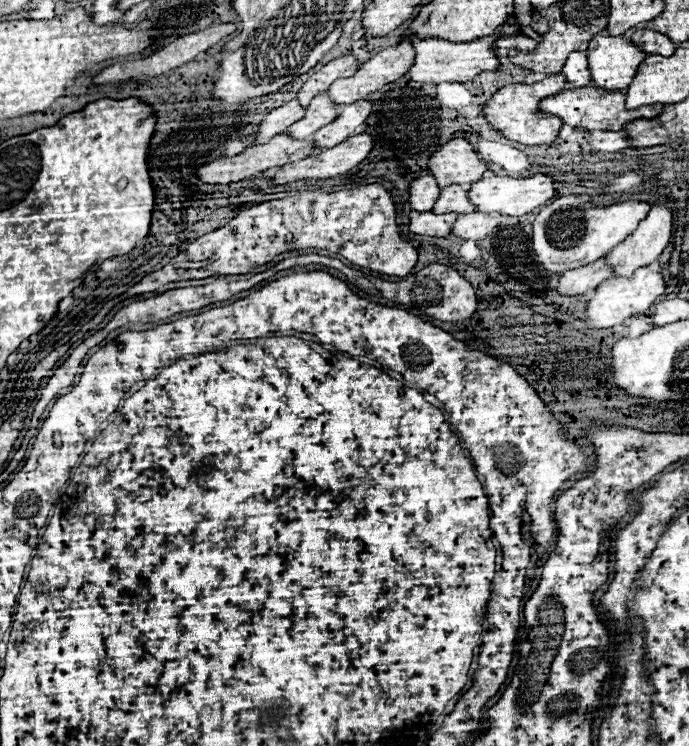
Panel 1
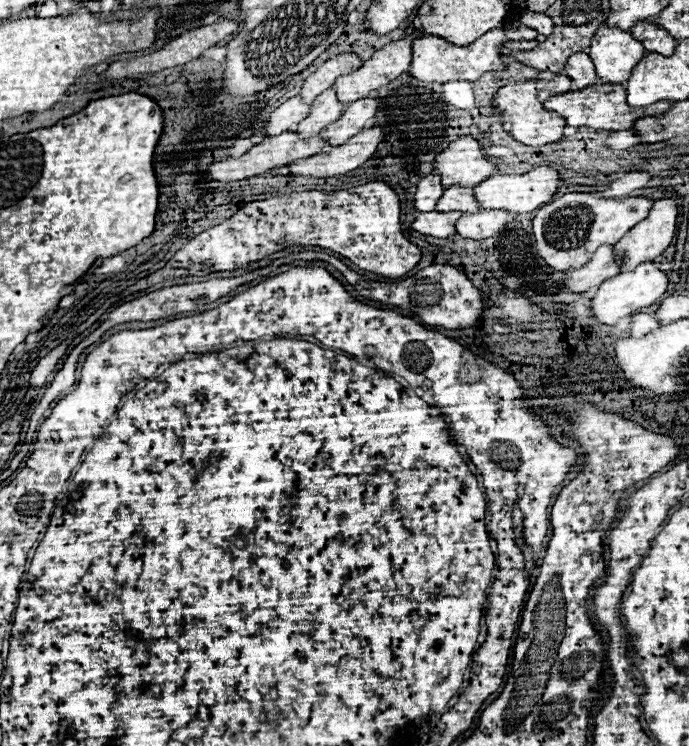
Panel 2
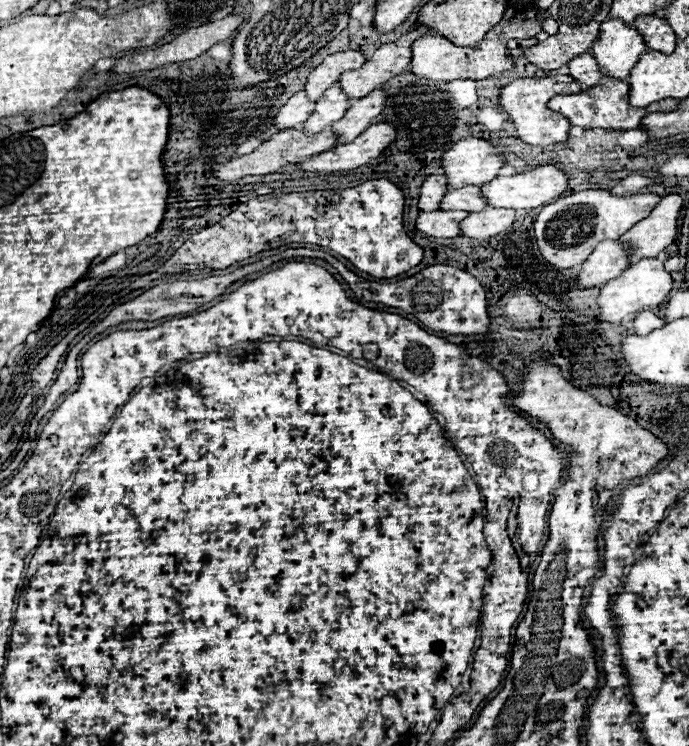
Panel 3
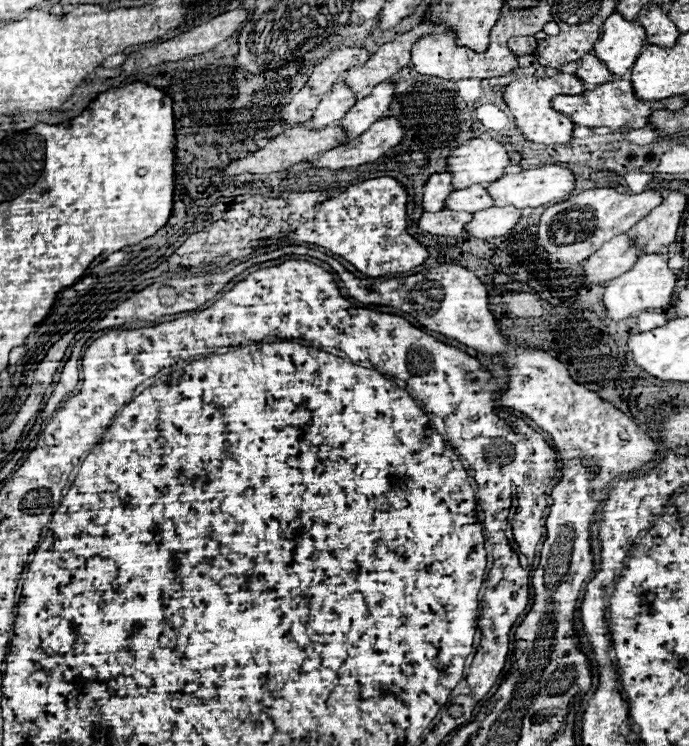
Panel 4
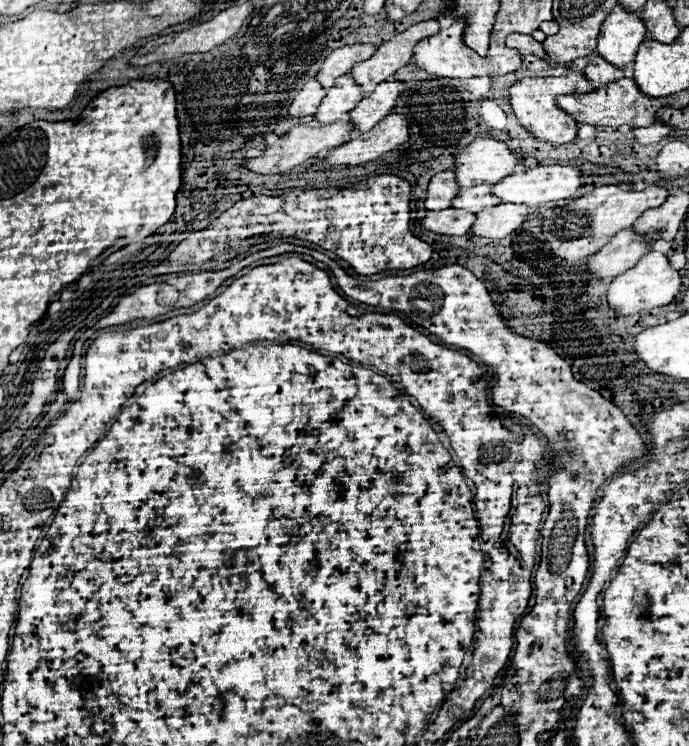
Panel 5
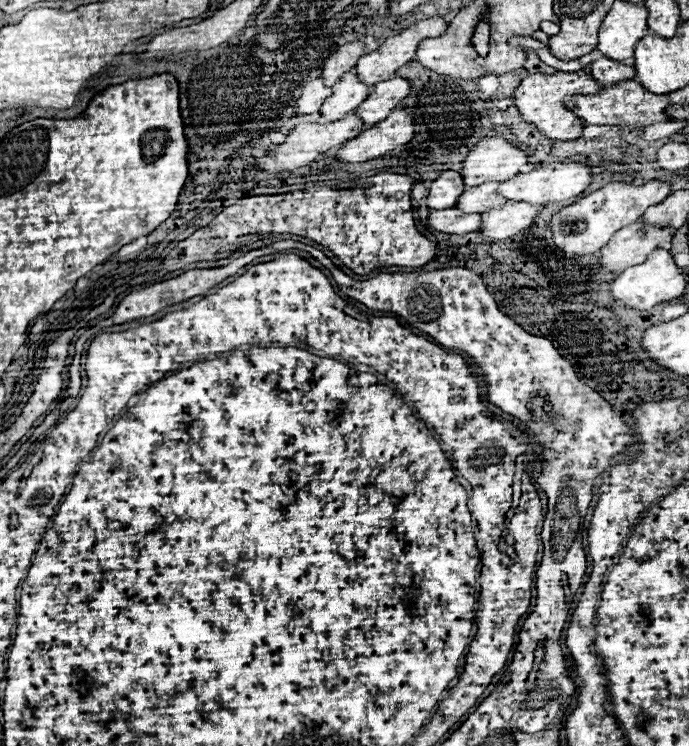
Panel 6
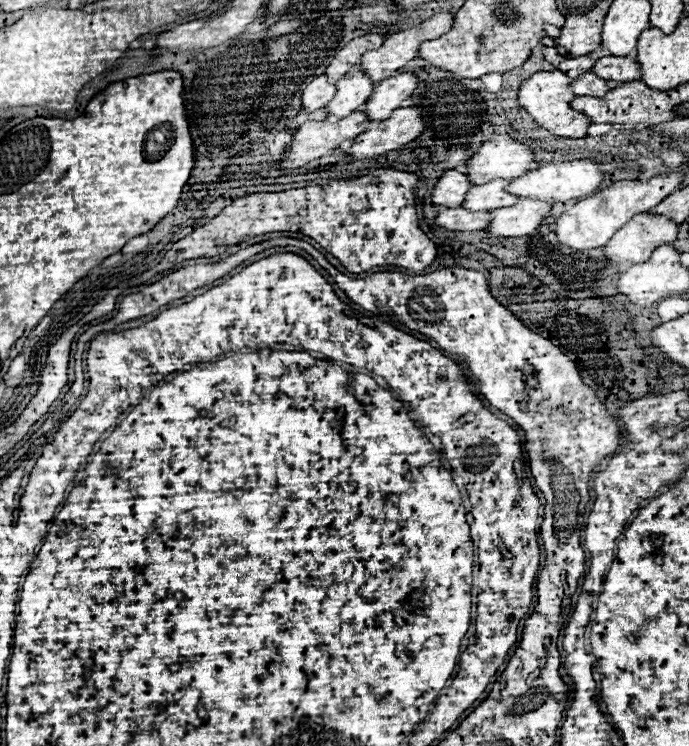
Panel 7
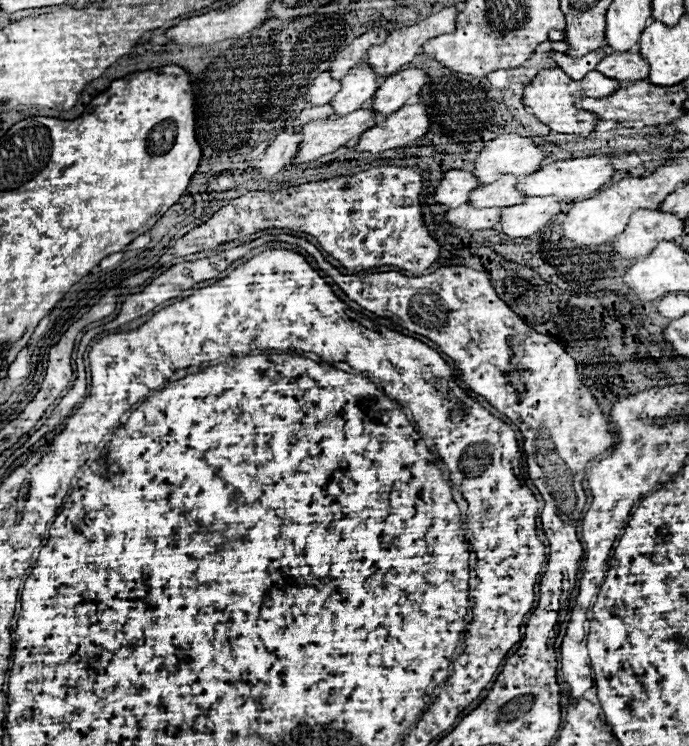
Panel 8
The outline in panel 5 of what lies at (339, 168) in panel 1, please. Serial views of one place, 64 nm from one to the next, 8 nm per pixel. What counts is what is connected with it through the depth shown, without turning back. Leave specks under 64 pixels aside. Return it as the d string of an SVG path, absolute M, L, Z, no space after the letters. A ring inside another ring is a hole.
M388 114L388 118L380 120L370 132L364 132L360 138L346 142L346 146L338 146L330 150L326 162L336 164L366 164L378 160L384 152L394 150L396 146L408 142L408 120L402 114Z

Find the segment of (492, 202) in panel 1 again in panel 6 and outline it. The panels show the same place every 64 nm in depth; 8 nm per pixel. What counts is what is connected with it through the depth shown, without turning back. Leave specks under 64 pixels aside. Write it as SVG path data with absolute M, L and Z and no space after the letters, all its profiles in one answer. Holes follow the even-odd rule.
M552 162L546 166L540 166L528 174L518 174L516 178L510 178L498 186L498 192L504 194L504 198L514 202L532 202L532 204L548 204L548 202L562 202L570 198L578 198L584 194L584 190L592 184L592 168L580 162Z

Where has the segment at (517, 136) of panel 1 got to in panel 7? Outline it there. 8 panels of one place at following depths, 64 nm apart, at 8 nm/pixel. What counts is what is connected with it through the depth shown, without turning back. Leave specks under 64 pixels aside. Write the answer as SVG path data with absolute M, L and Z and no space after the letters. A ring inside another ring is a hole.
M554 70L554 72L536 72L532 78L528 78L520 86L518 102L520 106L540 124L544 126L550 134L562 136L562 138L584 138L588 132L588 126L592 124L588 116L578 114L576 110L570 108L572 98L576 96L604 96L608 90L612 90L616 84L608 82L592 72L582 74L580 78L568 78L564 72Z

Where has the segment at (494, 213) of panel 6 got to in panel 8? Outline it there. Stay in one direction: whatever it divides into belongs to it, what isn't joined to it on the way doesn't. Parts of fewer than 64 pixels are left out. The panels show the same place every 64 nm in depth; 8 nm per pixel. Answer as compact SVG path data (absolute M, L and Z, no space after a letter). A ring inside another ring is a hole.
M526 198L522 204L502 208L502 218L496 230L512 238L528 238L540 234L560 212L560 204L554 198Z

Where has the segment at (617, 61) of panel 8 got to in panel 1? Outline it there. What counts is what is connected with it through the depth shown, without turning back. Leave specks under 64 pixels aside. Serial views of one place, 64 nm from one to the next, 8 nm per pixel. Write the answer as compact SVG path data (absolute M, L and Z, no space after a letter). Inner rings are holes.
M572 52L566 60L566 66L562 70L562 74L566 76L566 80L570 84L574 84L576 88L582 86L592 86L592 74L588 68L588 58L584 52Z

